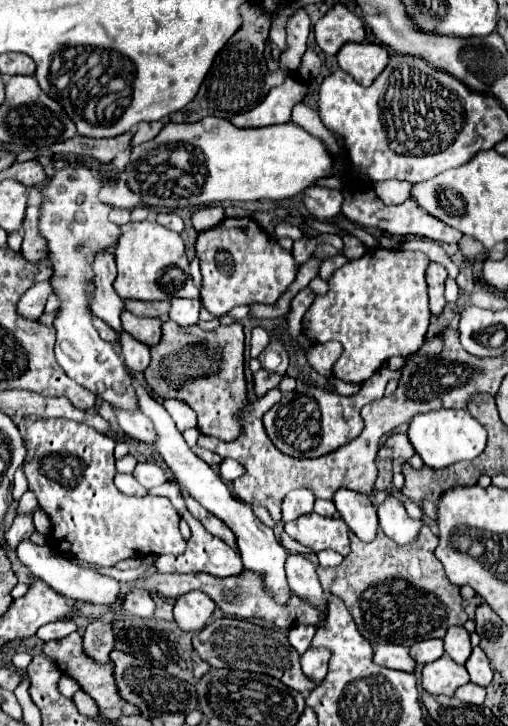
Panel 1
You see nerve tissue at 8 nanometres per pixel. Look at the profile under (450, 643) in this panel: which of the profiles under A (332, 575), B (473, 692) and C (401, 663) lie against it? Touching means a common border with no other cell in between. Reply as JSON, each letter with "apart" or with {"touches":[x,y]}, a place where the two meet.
{"A":{"touches":[450,627]},"B":"apart","C":"apart"}

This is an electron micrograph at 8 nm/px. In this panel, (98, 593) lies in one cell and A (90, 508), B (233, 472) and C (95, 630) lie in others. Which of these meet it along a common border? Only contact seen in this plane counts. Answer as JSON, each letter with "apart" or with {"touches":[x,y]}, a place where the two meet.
{"A":{"touches":[54,549]},"B":"apart","C":"apart"}

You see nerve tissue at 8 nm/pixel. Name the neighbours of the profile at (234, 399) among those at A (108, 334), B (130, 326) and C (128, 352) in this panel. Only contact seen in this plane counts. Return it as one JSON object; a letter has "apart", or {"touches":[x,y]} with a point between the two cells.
{"A":"apart","B":{"touches":[160,337]},"C":{"touches":[150,360]}}

